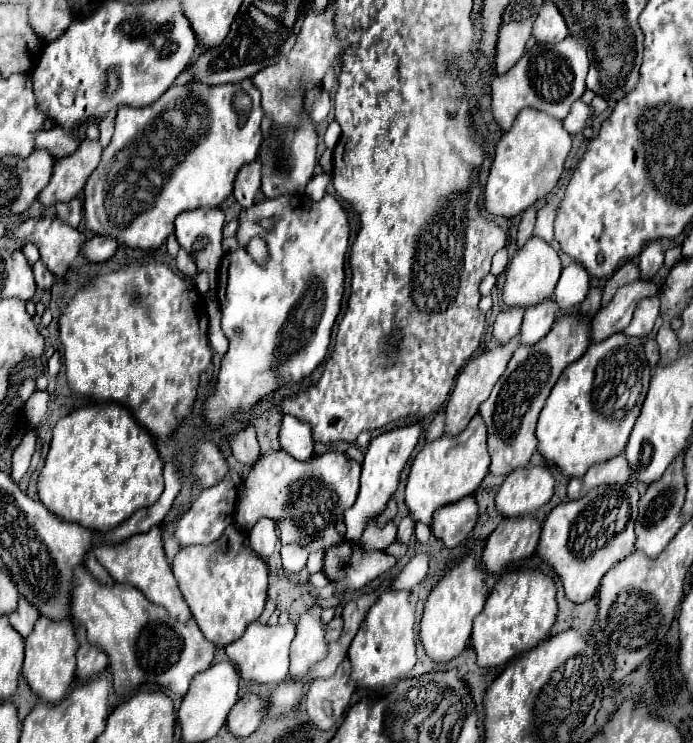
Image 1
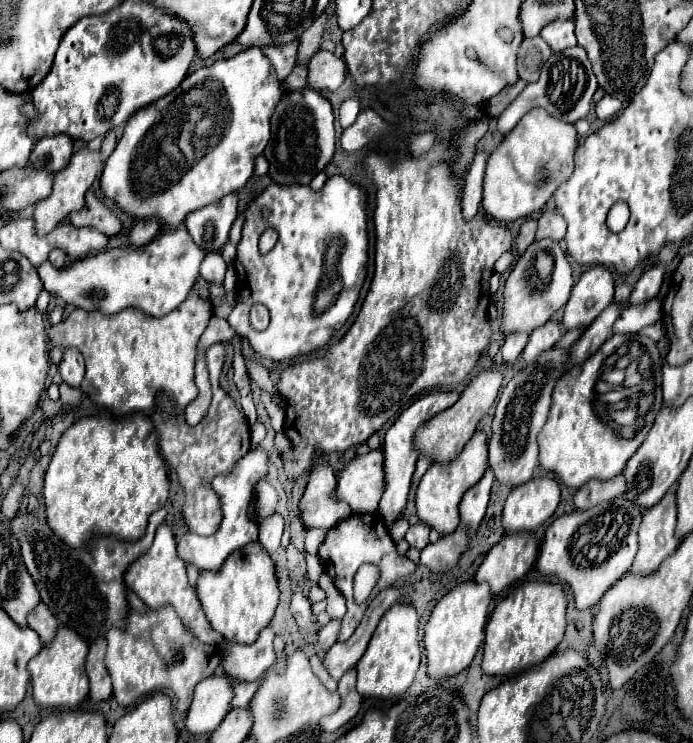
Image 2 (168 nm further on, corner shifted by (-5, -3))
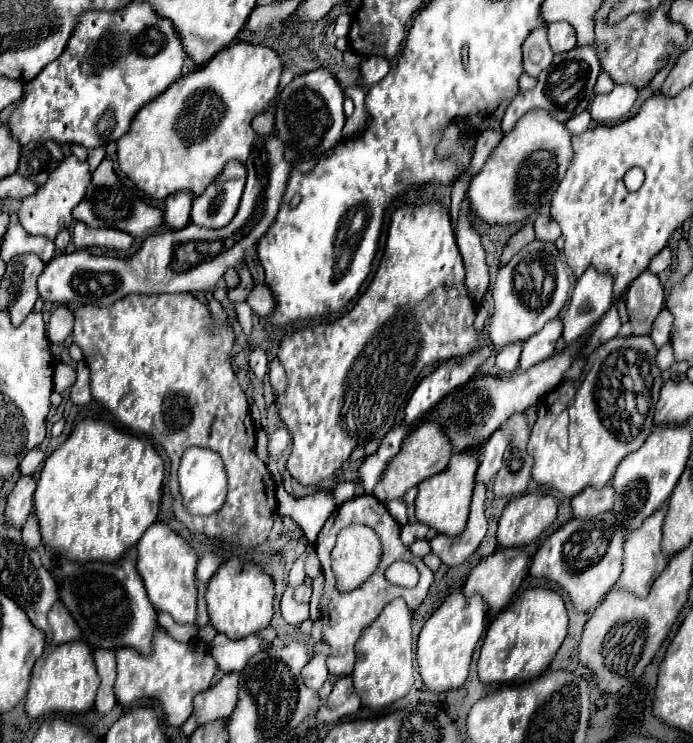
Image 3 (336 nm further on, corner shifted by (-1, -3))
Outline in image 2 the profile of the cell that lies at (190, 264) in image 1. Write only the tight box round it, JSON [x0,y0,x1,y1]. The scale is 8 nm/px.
[199,252,225,282]

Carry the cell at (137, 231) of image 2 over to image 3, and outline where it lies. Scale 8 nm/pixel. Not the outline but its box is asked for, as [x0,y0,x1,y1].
[165,192,195,228]

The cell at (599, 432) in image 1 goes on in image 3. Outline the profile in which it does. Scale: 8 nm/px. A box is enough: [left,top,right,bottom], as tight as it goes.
[528,336,661,498]

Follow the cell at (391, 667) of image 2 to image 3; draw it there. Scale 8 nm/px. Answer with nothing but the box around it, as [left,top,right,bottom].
[353,600,413,708]

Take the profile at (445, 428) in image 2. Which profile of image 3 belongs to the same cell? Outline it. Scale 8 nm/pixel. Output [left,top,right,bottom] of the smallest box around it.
[373,422,451,502]

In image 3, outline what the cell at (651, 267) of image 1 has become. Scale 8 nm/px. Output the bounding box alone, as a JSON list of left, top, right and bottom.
[627,270,665,336]

